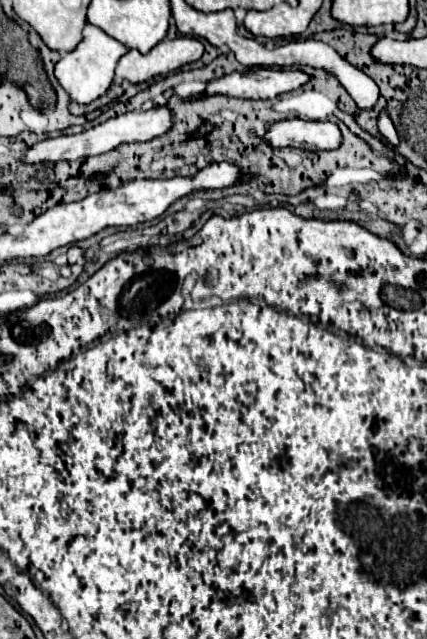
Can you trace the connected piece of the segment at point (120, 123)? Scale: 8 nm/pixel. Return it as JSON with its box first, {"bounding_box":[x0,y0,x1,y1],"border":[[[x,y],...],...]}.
{"bounding_box":[22,105,172,163],"border":[[[160,105],[160,107],[152,107],[148,111],[130,111],[124,115],[118,115],[114,119],[108,119],[102,125],[96,125],[88,131],[82,131],[78,135],[58,135],[54,139],[44,139],[40,143],[36,143],[34,147],[28,149],[26,157],[22,157],[24,163],[44,163],[44,161],[74,161],[80,157],[90,157],[90,155],[102,155],[106,151],[116,149],[122,143],[136,143],[136,141],[150,141],[156,139],[164,133],[168,133],[172,129],[172,111],[168,109],[168,105]]]}

